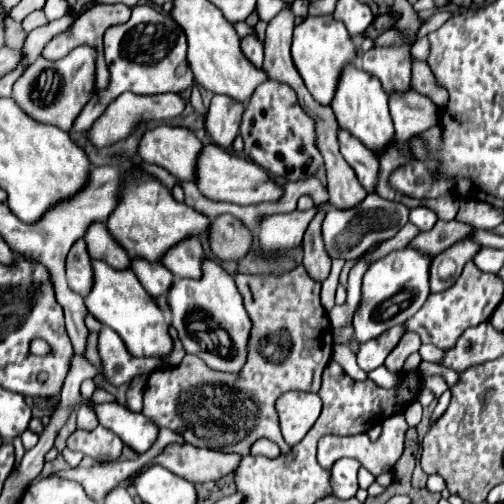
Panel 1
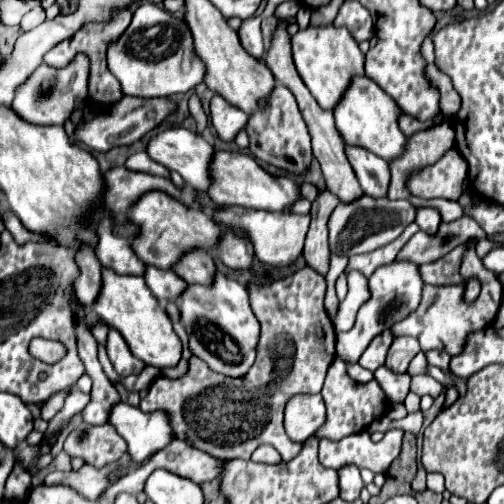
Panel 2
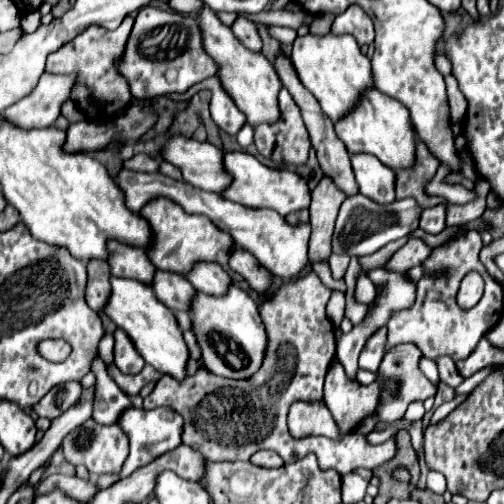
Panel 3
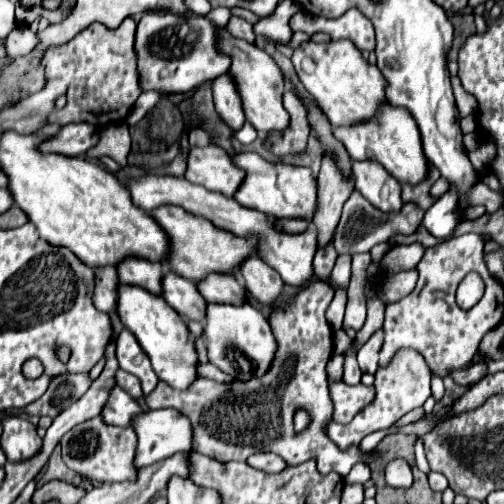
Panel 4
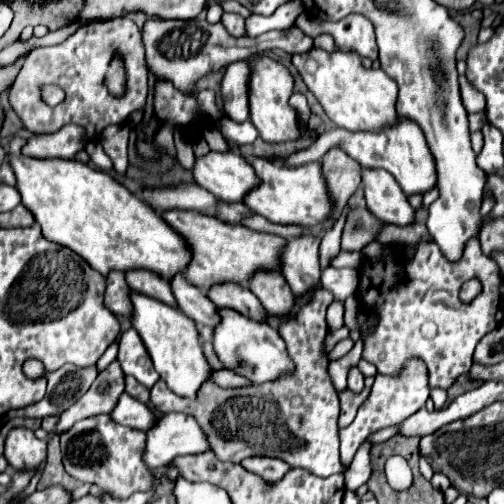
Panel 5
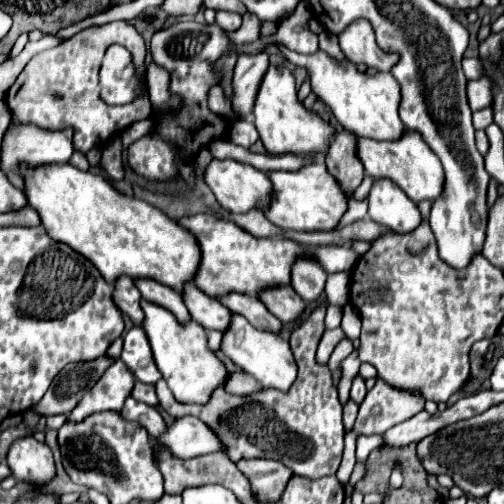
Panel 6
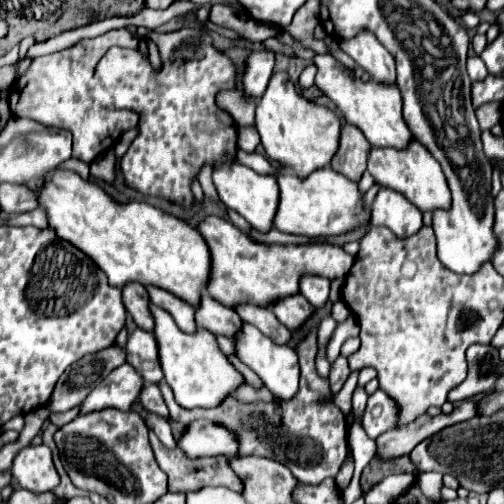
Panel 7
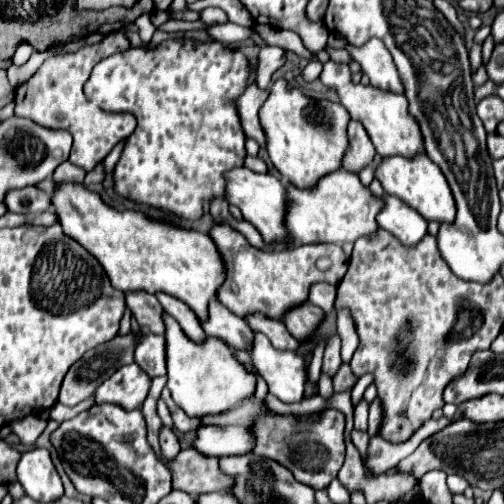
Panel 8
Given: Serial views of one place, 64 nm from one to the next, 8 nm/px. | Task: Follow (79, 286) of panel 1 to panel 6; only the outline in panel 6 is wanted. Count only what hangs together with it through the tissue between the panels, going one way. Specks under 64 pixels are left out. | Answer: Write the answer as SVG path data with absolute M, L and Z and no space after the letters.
M124 276L124 280L120 280L120 284L116 284L114 296L116 296L116 306L118 306L126 316L130 316L130 320L132 320L136 326L142 326L142 322L144 322L144 312L142 312L142 308L140 308L142 294L140 294L140 290L136 288L134 280L128 280L128 276Z

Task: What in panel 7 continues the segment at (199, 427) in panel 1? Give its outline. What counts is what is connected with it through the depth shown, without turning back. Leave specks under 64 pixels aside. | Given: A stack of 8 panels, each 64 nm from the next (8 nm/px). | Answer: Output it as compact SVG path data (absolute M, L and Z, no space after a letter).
M312 330L308 338L298 344L298 358L300 358L300 368L302 368L300 392L296 394L296 400L290 400L290 402L280 400L278 404L262 404L262 402L240 404L236 398L232 398L232 400L224 400L220 408L188 412L174 402L172 390L168 388L164 380L158 386L162 390L162 396L170 410L172 420L180 422L182 426L190 426L194 420L208 418L238 434L238 440L240 440L238 456L272 458L284 464L286 468L290 468L290 472L302 484L316 486L324 482L326 478L336 478L346 458L348 444L346 444L344 414L334 404L320 404L320 398L328 396L330 388L328 388L328 382L318 376L316 366L314 366L314 356L316 356L316 330Z

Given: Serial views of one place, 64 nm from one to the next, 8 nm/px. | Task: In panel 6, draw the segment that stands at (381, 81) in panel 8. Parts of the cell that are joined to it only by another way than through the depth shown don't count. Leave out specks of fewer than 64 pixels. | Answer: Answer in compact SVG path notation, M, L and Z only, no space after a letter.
M356 20L352 28L346 28L340 36L340 48L354 64L366 64L378 72L390 72L398 62L398 56L384 52L374 38L374 30L366 20Z

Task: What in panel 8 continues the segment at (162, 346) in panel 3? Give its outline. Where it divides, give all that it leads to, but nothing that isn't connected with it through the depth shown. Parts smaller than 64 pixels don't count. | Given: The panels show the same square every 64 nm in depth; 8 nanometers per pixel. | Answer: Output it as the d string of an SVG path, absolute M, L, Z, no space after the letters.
M164 314L166 322L166 366L168 366L168 390L174 402L192 418L214 416L234 410L240 402L248 400L256 392L256 376L252 376L232 354L230 346L222 340L208 338L204 344L194 344L172 320Z

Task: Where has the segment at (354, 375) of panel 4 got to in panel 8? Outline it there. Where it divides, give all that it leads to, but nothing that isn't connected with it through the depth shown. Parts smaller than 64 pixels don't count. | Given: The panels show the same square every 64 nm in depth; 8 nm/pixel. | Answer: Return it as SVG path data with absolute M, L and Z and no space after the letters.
M364 400L354 408L354 428L368 432L368 404Z

